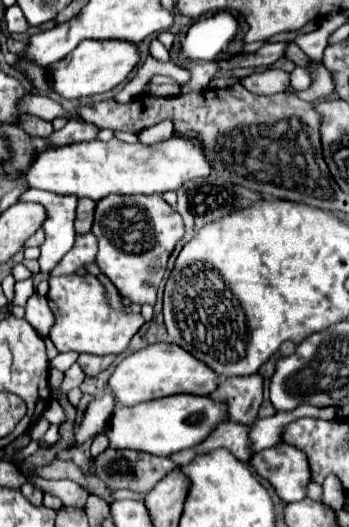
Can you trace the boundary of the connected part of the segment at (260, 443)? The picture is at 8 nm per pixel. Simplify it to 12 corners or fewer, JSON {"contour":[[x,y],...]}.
{"contour":[[309,404],[258,418],[250,428],[250,450],[278,444],[280,426],[309,417]]}

